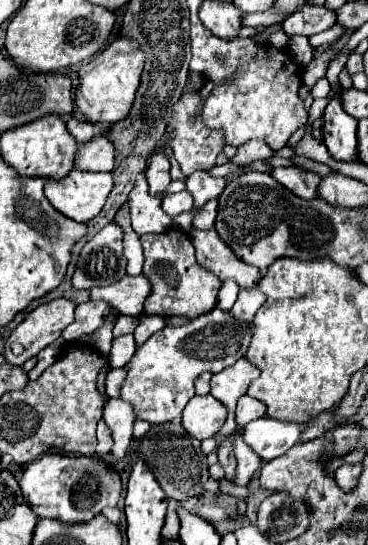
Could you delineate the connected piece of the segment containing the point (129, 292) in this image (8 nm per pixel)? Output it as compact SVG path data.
M140 274L140 276L124 276L122 280L106 288L92 288L90 298L104 300L110 306L118 308L120 314L138 318L142 314L142 304L150 292L152 284L146 280L144 274Z

